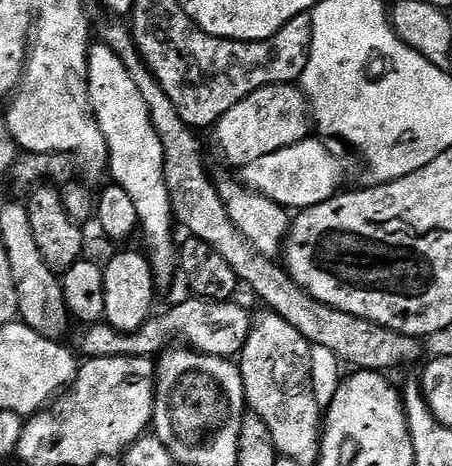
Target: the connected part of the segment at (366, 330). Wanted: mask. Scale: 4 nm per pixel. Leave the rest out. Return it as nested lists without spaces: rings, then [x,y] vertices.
[[[105,16],[101,23],[96,23],[95,34],[99,37],[100,45],[111,48],[119,60],[131,72],[131,80],[135,80],[135,88],[143,96],[143,104],[147,104],[151,122],[155,124],[155,132],[163,144],[165,153],[165,183],[169,199],[173,205],[173,217],[181,222],[194,235],[196,241],[205,241],[227,260],[240,285],[249,290],[262,303],[264,309],[283,316],[295,332],[299,332],[312,345],[328,348],[335,352],[338,362],[357,370],[376,370],[390,372],[396,366],[405,366],[408,362],[422,361],[422,339],[413,338],[410,334],[400,334],[380,326],[377,322],[363,320],[351,316],[342,310],[331,308],[319,300],[312,298],[302,286],[297,285],[297,279],[284,265],[276,266],[274,259],[263,256],[263,252],[255,252],[254,246],[235,228],[223,200],[219,196],[214,179],[209,179],[205,171],[205,162],[201,159],[201,146],[197,143],[194,127],[187,125],[181,119],[175,104],[171,104],[171,96],[163,92],[159,80],[149,71],[149,65],[143,60],[139,48],[133,39],[133,31],[124,21],[113,16]]]

